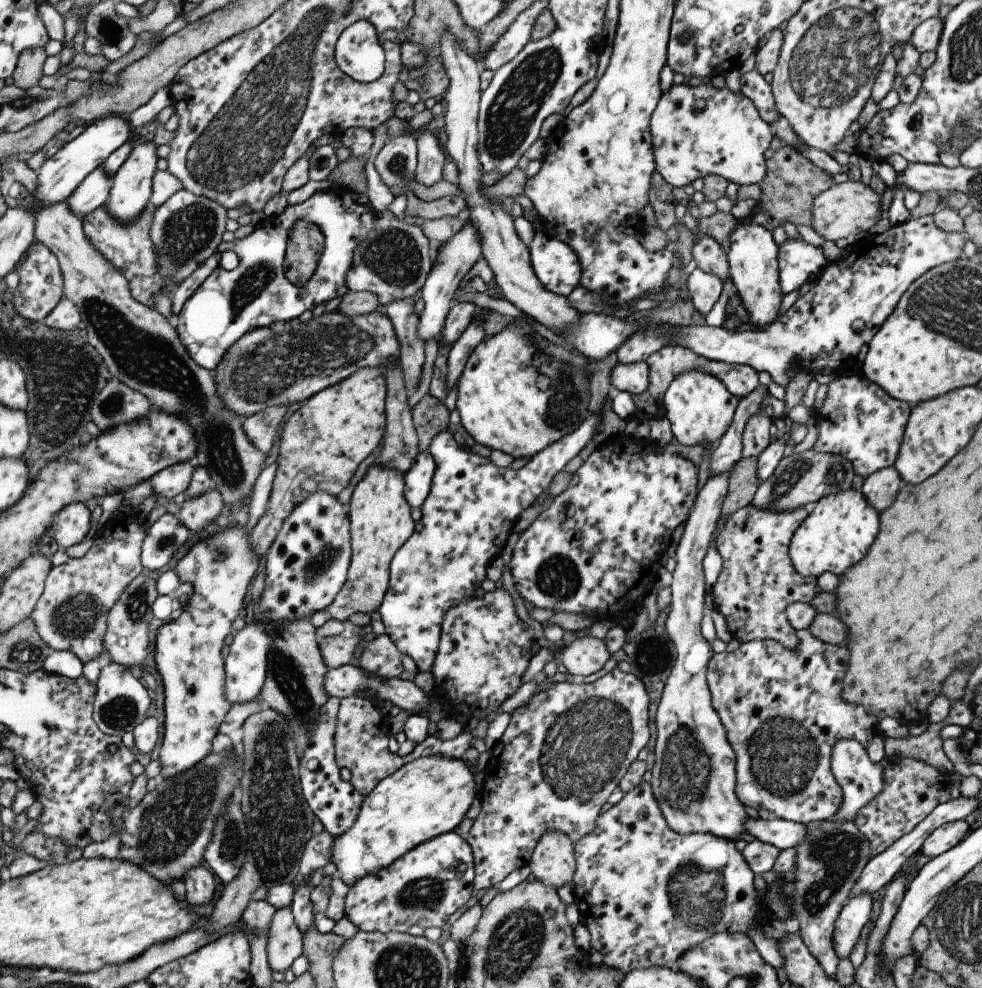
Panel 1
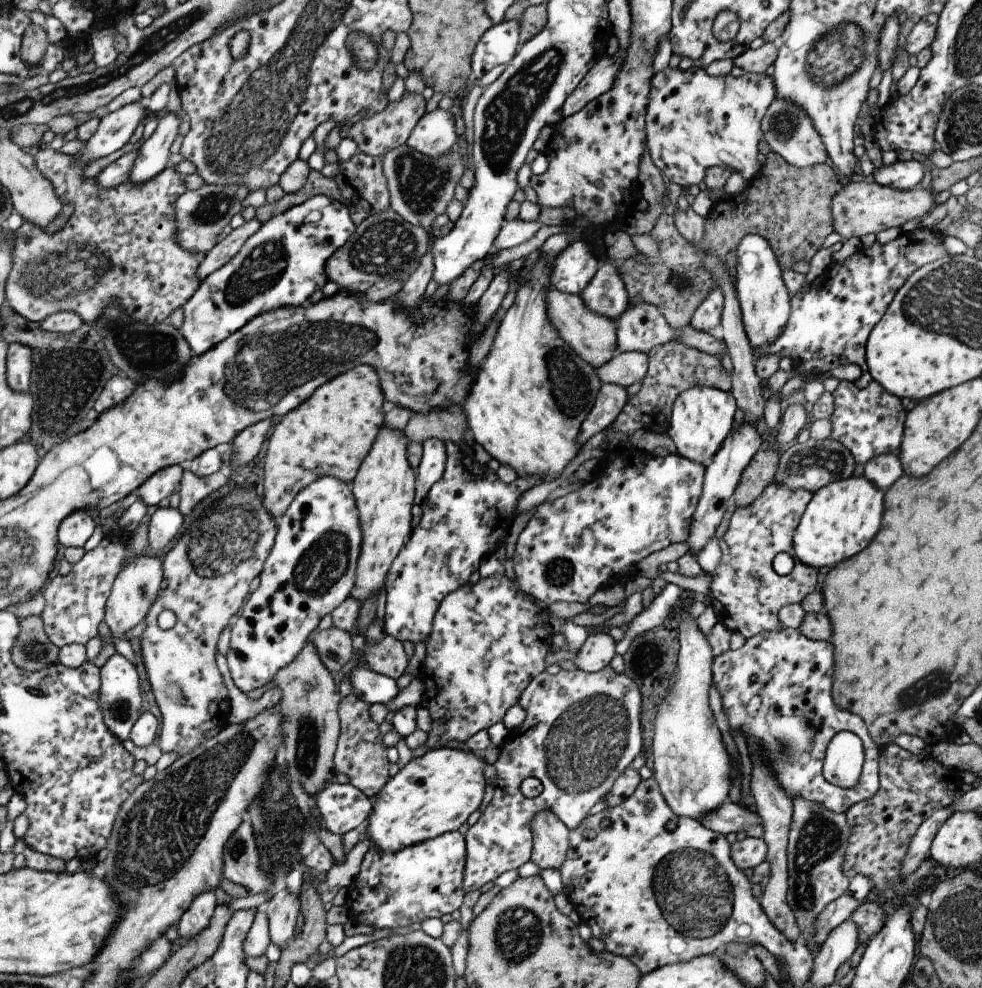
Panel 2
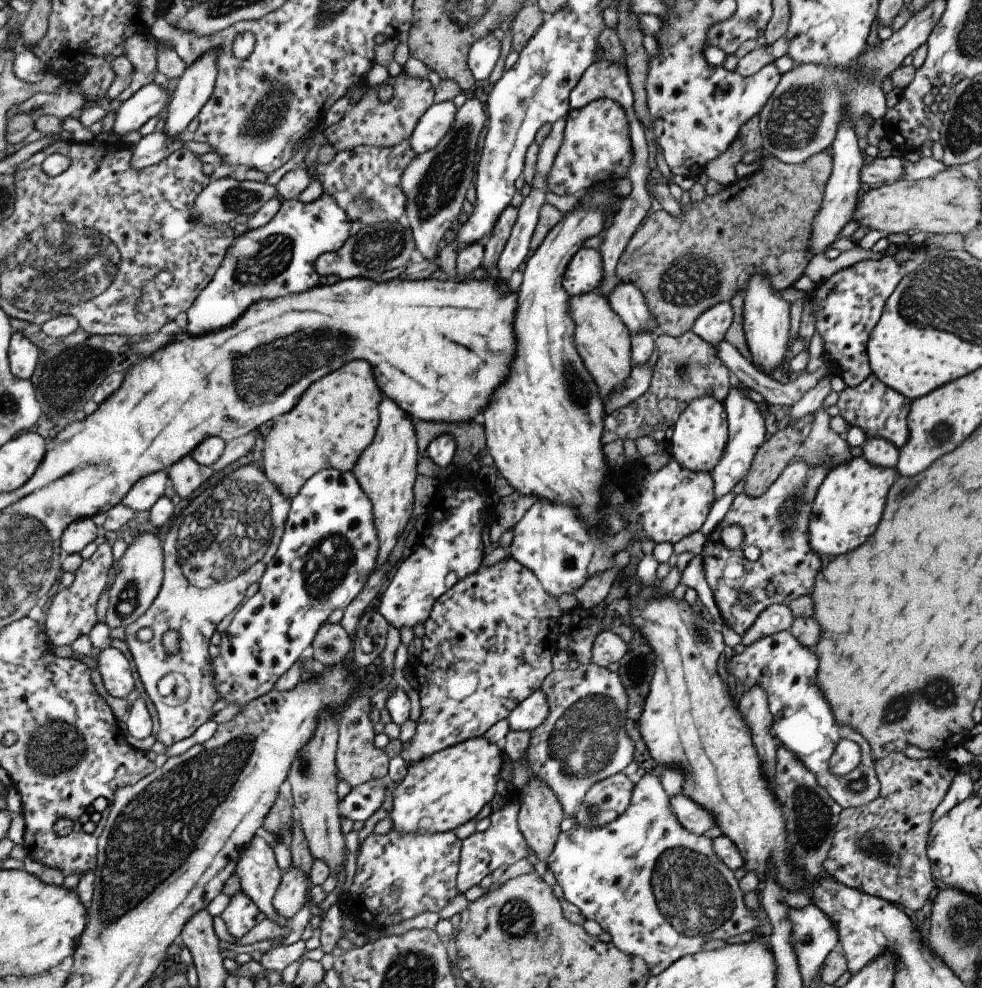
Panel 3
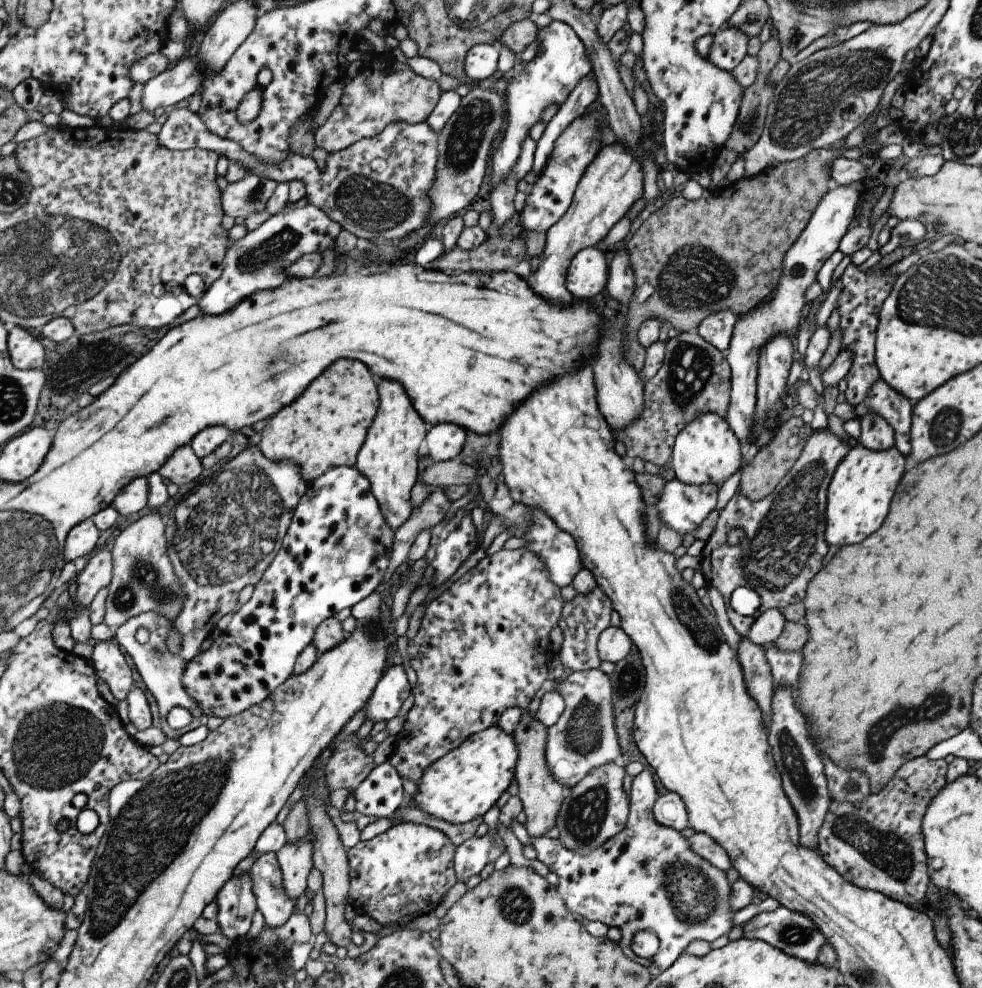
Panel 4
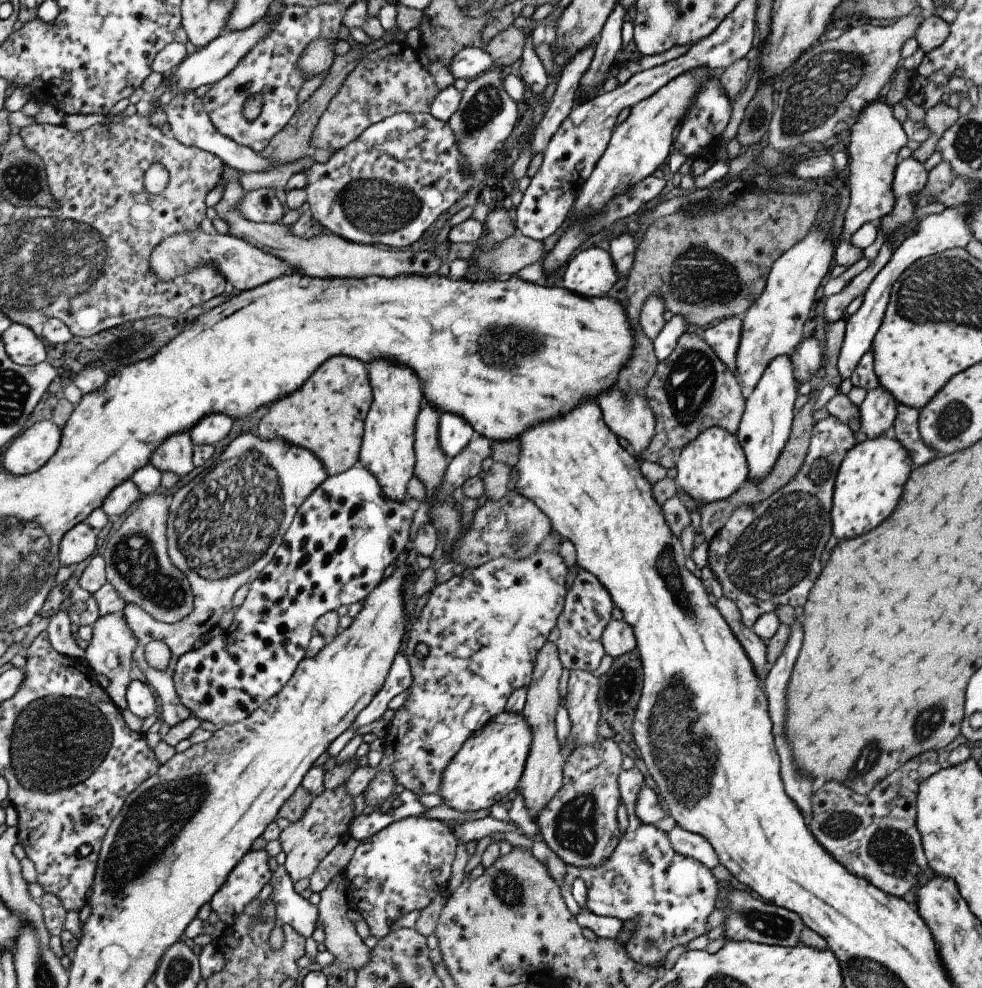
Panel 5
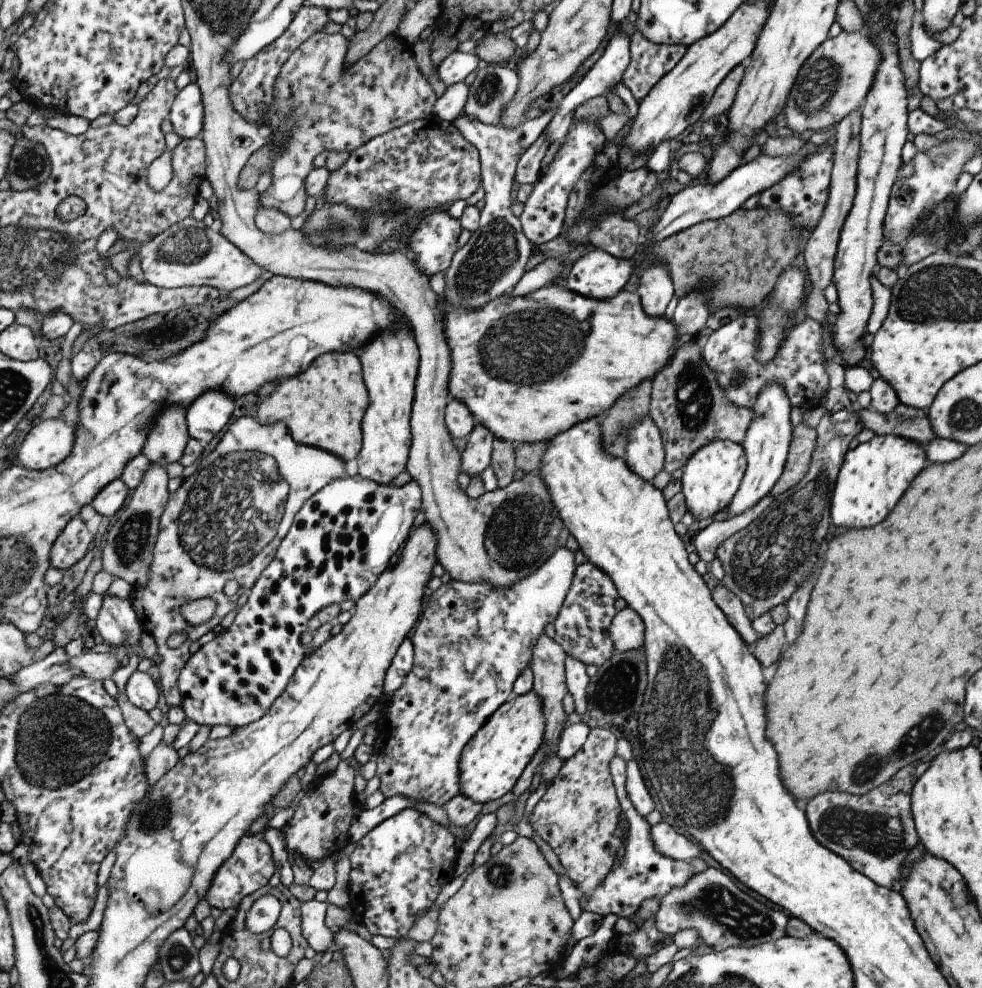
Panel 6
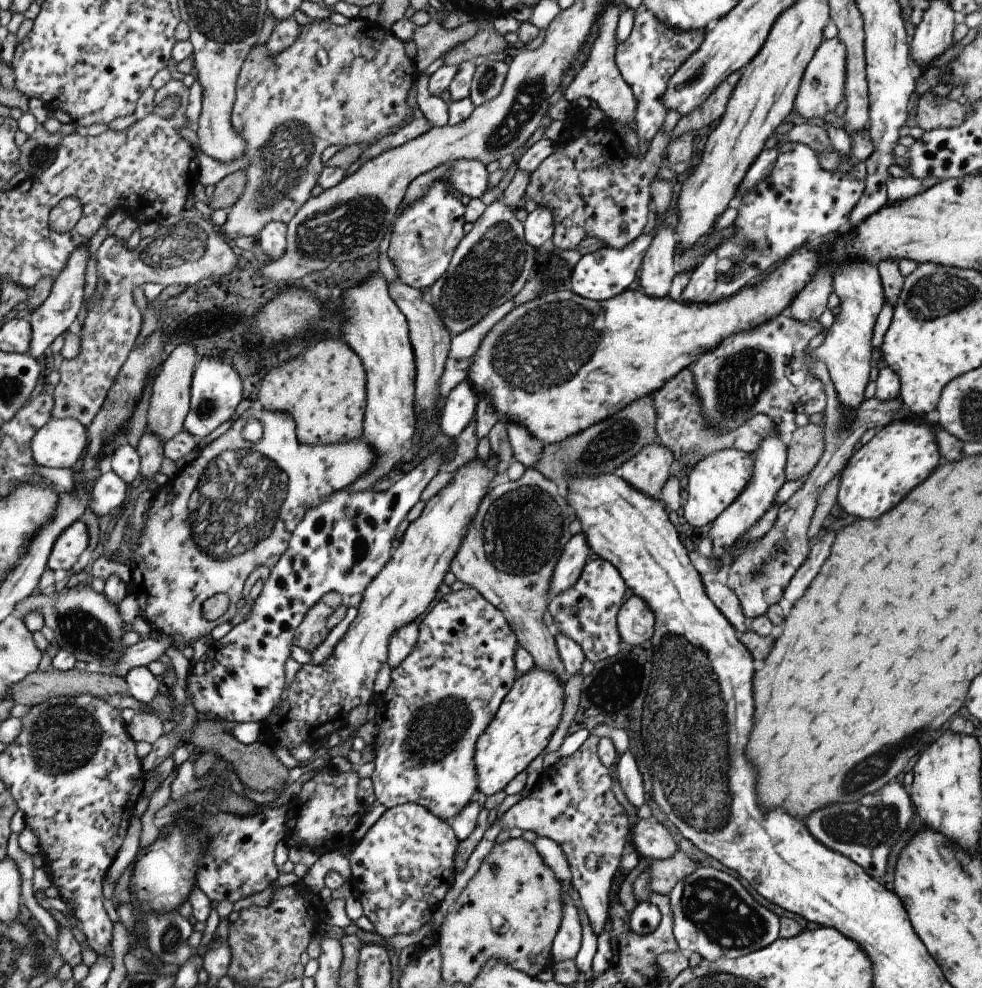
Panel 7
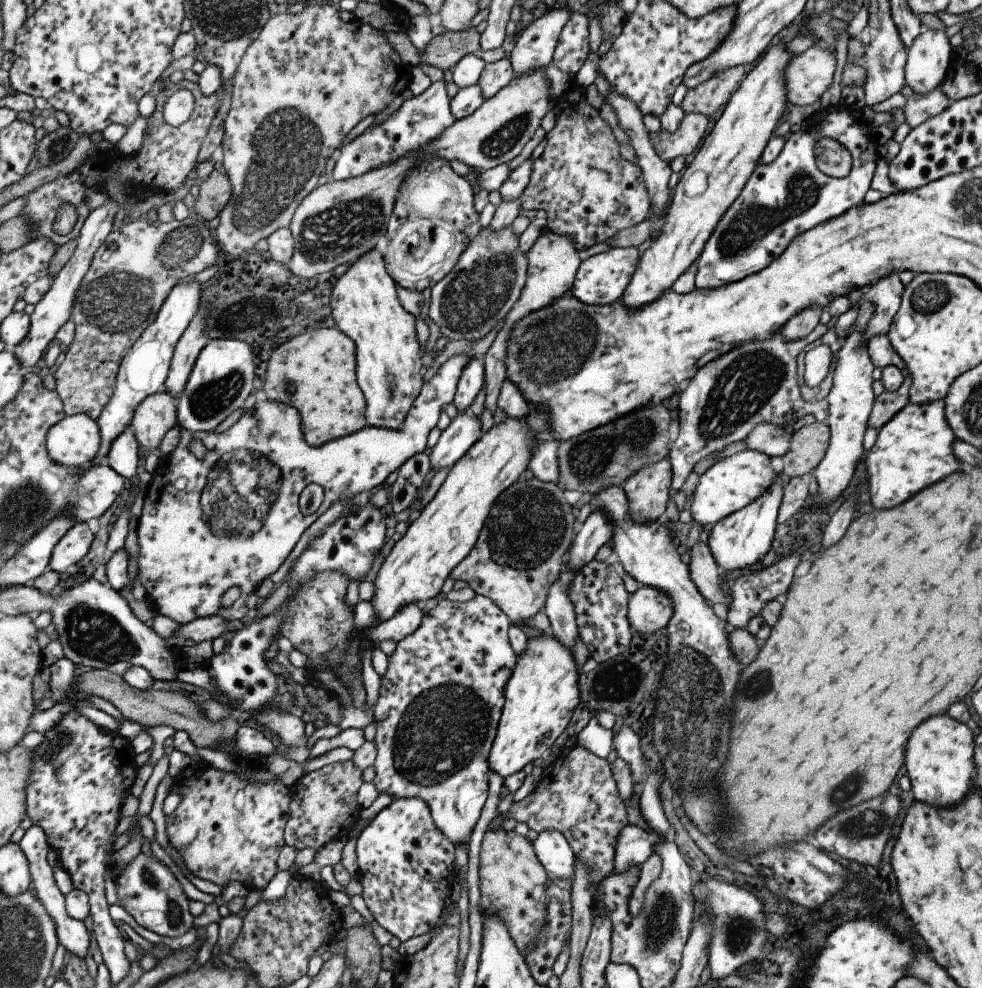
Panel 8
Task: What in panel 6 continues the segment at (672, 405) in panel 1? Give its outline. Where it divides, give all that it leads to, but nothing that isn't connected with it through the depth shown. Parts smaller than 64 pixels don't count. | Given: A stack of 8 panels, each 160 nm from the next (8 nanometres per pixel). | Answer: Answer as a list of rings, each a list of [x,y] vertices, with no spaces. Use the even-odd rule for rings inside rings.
[[[711,440],[695,450],[681,468],[680,492],[685,498],[686,512],[695,521],[707,520],[729,505],[745,471],[745,454],[740,444],[727,440]]]

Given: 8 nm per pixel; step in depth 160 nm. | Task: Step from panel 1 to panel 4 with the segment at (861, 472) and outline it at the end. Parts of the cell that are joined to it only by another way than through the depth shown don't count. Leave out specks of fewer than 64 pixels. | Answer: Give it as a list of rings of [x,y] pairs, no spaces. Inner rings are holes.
[[[879,380],[867,393],[867,398],[854,408],[855,418],[865,413],[882,416],[894,432],[894,447],[904,456],[910,453],[910,420],[913,403]]]

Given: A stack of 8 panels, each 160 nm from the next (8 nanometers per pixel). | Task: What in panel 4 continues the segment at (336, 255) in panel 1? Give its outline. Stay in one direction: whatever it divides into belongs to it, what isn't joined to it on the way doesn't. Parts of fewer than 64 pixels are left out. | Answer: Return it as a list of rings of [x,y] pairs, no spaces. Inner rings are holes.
[[[307,204],[301,208],[285,206],[281,212],[271,215],[258,228],[245,233],[226,248],[224,269],[219,278],[204,289],[198,298],[198,307],[205,315],[218,315],[243,298],[260,290],[269,290],[290,279],[286,268],[301,255],[320,253],[334,246],[340,226],[329,220],[319,207]]]

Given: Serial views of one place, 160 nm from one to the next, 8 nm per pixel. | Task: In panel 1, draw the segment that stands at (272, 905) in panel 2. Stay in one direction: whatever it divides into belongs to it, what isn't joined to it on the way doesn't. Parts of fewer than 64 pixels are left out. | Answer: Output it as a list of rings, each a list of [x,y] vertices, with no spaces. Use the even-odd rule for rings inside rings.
[[[289,905],[275,909],[270,923],[268,924],[266,951],[268,965],[271,970],[283,972],[291,966],[291,963],[301,954],[301,932],[295,926],[295,921],[292,917],[292,912],[289,910]]]

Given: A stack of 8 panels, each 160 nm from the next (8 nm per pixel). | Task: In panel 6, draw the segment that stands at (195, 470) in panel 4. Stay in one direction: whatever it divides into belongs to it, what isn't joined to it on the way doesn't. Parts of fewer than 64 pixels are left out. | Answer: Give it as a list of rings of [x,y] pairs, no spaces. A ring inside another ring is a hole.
[[[173,404],[155,416],[155,424],[147,432],[141,448],[141,453],[148,462],[161,468],[179,462],[189,440],[184,415],[185,408]]]

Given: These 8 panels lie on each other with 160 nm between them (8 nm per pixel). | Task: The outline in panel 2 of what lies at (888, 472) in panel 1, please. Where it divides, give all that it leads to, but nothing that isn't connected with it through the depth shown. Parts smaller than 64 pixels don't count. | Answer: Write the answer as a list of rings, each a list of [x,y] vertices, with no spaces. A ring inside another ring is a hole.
[[[896,452],[872,456],[864,464],[863,474],[881,490],[887,490],[901,474],[902,468]]]

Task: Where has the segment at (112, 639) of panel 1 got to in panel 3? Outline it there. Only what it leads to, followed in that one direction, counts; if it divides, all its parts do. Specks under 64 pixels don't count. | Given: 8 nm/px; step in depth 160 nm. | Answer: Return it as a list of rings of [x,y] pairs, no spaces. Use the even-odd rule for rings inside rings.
[[[149,531],[133,535],[133,540],[127,545],[126,550],[118,559],[118,570],[113,584],[107,590],[107,610],[104,623],[110,628],[124,629],[128,624],[135,622],[159,592],[163,569],[162,546],[159,545],[157,536]]]

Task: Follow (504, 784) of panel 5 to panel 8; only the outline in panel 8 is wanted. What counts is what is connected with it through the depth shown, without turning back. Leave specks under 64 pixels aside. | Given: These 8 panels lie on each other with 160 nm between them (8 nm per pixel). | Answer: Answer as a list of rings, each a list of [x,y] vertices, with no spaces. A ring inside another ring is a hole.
[[[545,632],[529,638],[525,650],[517,657],[509,681],[504,687],[504,702],[491,749],[487,754],[490,772],[505,779],[531,763],[545,757],[555,740],[570,722],[577,707],[577,672],[570,650]]]

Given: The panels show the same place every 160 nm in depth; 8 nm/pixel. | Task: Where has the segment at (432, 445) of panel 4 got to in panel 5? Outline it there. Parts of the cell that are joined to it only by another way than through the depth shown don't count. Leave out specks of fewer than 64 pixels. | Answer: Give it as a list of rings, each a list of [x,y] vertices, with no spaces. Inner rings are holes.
[[[440,414],[437,424],[437,444],[447,460],[459,454],[474,435],[471,426],[461,416]]]

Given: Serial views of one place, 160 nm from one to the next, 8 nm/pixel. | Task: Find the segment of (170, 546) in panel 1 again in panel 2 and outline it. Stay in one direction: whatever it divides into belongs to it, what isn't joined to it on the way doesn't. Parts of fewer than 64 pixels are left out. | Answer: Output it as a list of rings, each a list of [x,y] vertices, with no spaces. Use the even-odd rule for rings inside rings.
[[[157,507],[149,516],[148,544],[153,550],[170,548],[179,526],[183,522],[182,514],[171,507]]]

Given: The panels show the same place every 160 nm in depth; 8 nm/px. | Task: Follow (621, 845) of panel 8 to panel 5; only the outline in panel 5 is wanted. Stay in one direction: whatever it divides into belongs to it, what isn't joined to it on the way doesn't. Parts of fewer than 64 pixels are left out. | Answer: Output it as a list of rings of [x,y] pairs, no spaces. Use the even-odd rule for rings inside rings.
[[[678,825],[671,828],[666,834],[671,848],[677,854],[693,858],[693,860],[701,862],[709,870],[719,864],[717,854],[715,854],[713,848],[711,848],[709,842],[703,836],[685,831]]]

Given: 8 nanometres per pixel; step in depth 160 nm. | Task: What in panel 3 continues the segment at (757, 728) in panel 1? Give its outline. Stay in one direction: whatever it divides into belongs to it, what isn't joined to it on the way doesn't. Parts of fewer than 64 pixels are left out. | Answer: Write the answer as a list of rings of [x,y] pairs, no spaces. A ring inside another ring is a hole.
[[[788,630],[749,643],[743,652],[734,654],[727,662],[729,672],[741,682],[743,691],[750,686],[759,685],[766,692],[768,709],[772,716],[770,733],[774,738],[815,775],[816,781],[842,809],[863,806],[871,802],[880,789],[871,751],[867,741],[858,732],[835,724],[830,706],[816,685],[817,665],[817,657],[807,652]],[[839,739],[853,741],[860,748],[860,759],[856,771],[836,777],[830,773],[828,762]],[[860,778],[865,780],[865,790],[859,794],[849,792],[849,782]]]

